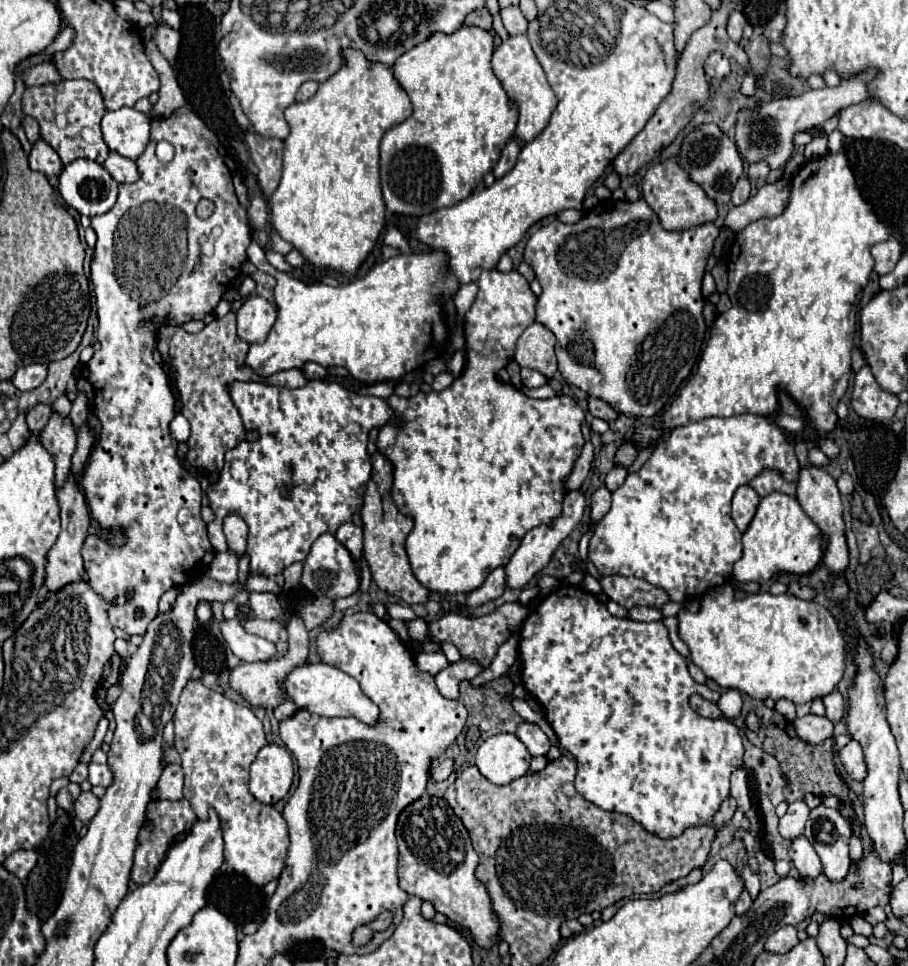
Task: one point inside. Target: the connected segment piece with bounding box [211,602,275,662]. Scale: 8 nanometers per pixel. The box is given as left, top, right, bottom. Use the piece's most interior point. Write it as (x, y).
(250, 648)

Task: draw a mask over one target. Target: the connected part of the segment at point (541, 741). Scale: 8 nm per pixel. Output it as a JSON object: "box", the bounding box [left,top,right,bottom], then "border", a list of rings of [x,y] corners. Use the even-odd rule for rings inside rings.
{"box":[517,722,551,756],"border":[[[523,722],[517,728],[517,738],[525,744],[525,748],[529,750],[531,756],[543,756],[543,754],[547,754],[549,746],[551,746],[549,738],[545,736],[545,732],[537,724],[529,724],[529,722]]]}

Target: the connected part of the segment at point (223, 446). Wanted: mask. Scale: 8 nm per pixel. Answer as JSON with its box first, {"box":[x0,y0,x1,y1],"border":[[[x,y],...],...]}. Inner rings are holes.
{"box":[159,314,307,472],"border":[[[227,314],[221,320],[209,322],[201,332],[189,334],[183,326],[159,322],[159,332],[169,336],[169,356],[173,362],[173,376],[177,390],[181,394],[181,414],[191,424],[189,436],[189,464],[205,468],[209,472],[219,472],[223,468],[223,456],[237,442],[245,440],[243,424],[235,420],[235,408],[227,408],[227,384],[231,380],[265,380],[275,386],[301,388],[307,378],[301,370],[281,370],[267,378],[259,376],[245,364],[249,344],[237,338],[235,314]]]}

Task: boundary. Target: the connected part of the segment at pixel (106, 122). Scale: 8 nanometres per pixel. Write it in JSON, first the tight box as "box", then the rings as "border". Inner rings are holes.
{"box":[101,108,149,160],"border":[[[119,108],[105,112],[101,120],[101,132],[109,150],[137,160],[149,142],[149,116],[135,108]]]}

